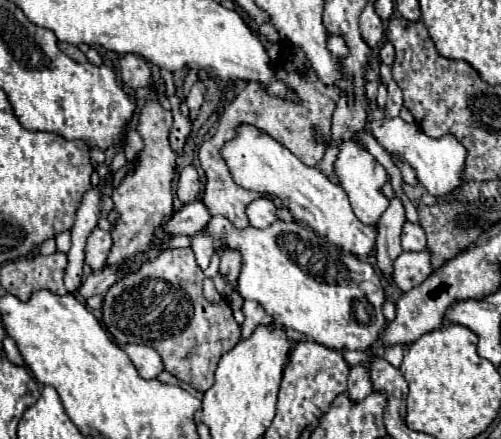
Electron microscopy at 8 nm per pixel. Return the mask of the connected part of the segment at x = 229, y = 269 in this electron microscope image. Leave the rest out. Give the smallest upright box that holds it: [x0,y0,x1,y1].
[219,250,241,288]

